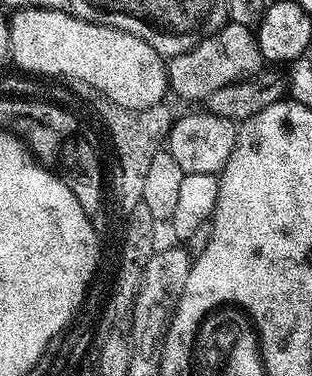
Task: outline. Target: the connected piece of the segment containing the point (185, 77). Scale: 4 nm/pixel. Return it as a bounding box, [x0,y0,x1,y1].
[165,23,262,103]

